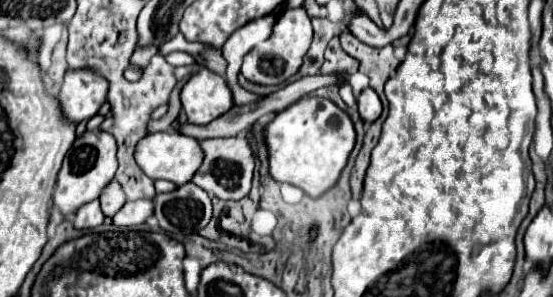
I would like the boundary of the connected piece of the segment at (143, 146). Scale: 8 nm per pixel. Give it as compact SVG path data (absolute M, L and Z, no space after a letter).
M153 132L153 134L143 136L135 146L135 162L149 178L171 180L177 186L181 186L193 178L193 174L197 172L197 166L201 166L201 158L203 158L203 154L201 154L199 142L189 136L183 136L179 132L173 132L173 134Z

